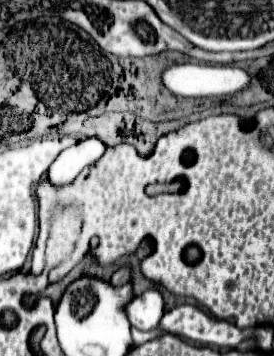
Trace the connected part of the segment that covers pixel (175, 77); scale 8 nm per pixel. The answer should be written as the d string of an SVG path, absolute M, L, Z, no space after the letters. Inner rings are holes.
M174 64L162 80L172 94L188 98L232 96L250 86L250 74L238 66L198 68L194 64Z

